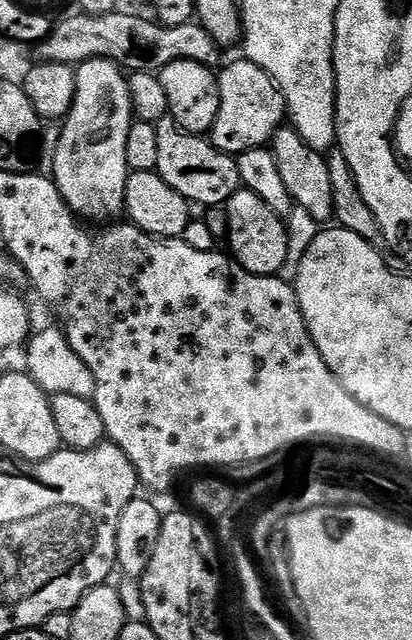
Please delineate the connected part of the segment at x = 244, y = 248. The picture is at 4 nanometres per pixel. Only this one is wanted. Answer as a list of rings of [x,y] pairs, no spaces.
[[[246,189],[237,190],[236,194],[228,203],[228,237],[227,245],[232,245],[230,249],[231,257],[248,274],[267,274],[269,276],[279,275],[282,264],[286,264],[286,252],[288,251],[288,228],[285,219],[279,214],[275,214],[254,192]]]

